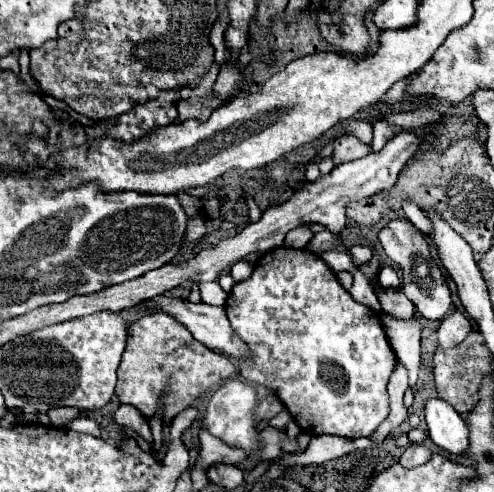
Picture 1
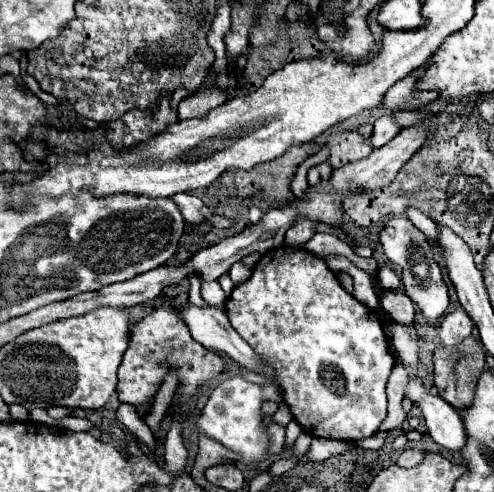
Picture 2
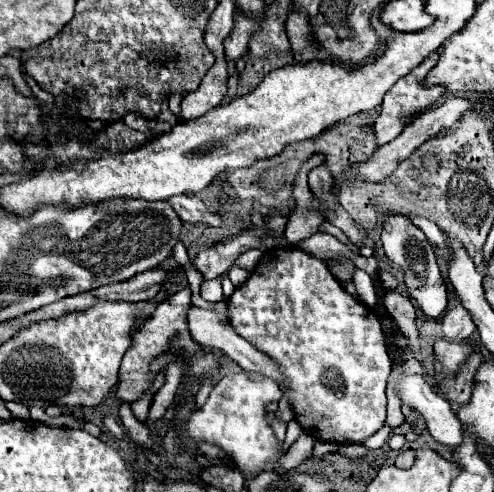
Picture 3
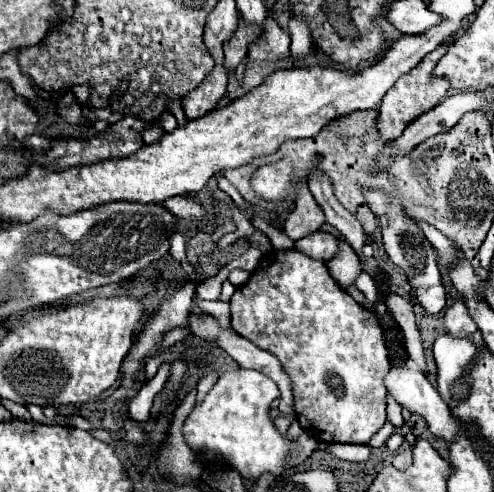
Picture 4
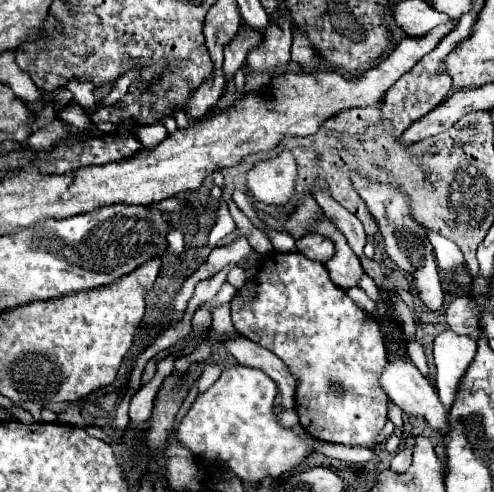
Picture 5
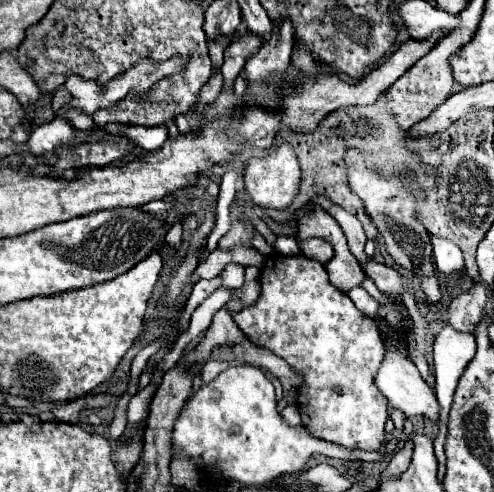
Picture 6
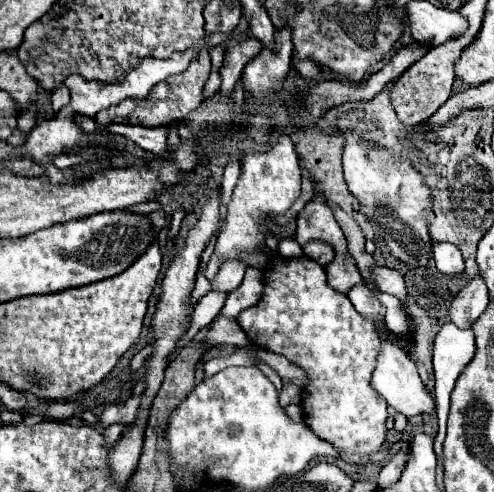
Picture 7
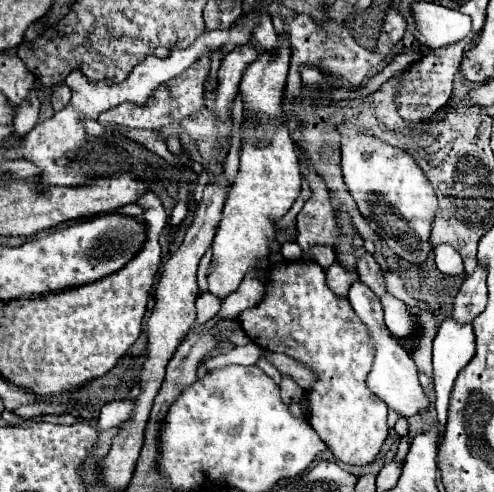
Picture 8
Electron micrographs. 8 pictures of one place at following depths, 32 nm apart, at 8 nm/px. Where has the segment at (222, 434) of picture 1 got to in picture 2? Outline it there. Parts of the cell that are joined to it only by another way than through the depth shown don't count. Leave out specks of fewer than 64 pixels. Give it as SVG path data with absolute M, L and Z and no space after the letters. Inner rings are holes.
M240 374L228 376L218 388L212 390L202 414L194 418L196 430L208 434L210 438L218 440L226 448L238 452L240 464L256 468L262 460L268 458L268 434L260 416L260 406L264 400L282 402L282 396L278 388L272 384L254 384Z

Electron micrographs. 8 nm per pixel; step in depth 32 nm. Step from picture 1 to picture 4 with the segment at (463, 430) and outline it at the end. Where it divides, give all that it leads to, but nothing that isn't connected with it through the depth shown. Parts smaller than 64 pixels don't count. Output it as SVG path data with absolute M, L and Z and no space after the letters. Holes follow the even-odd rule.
M392 364L390 372L388 372L388 376L386 376L386 390L388 390L390 394L394 394L394 398L396 398L404 408L408 408L408 410L414 412L414 414L420 414L420 416L428 422L428 428L430 428L430 432L432 432L436 438L440 438L440 440L444 440L444 442L448 442L448 444L450 444L452 440L456 440L458 422L456 422L456 418L452 416L452 408L440 398L438 390L426 380L426 376L424 376L422 372L410 370L406 364Z

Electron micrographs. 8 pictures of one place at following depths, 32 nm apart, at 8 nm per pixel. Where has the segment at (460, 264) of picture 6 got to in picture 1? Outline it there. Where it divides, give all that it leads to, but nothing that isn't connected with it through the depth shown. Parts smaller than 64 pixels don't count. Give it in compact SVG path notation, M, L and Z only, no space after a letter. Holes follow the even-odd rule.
M402 202L402 210L404 210L404 214L408 216L408 220L420 230L420 232L424 232L424 234L430 234L430 222L428 222L428 218L424 216L424 212L414 204L414 202Z

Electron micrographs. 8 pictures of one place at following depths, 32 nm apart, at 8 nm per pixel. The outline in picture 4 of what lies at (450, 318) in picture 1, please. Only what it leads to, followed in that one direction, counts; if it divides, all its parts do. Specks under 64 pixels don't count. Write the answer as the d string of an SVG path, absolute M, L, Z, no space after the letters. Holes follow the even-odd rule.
M458 300L456 304L452 304L446 310L444 332L454 336L454 338L472 338L478 332L476 322L472 320L472 316L470 316L470 312L462 300Z

